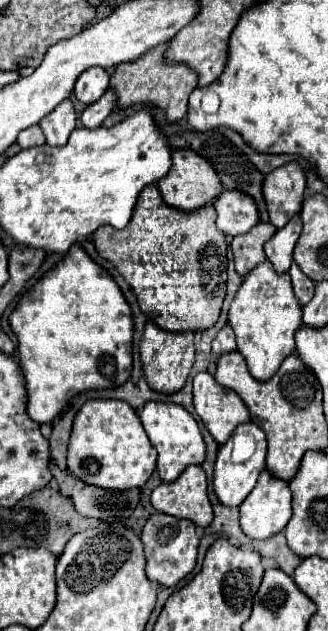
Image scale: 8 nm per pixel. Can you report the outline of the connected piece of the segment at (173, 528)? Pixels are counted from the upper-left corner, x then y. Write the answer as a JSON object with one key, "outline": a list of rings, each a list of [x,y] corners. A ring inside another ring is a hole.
{"outline":[[[156,512],[148,518],[140,538],[148,562],[146,574],[150,580],[156,580],[160,586],[176,586],[184,576],[188,576],[194,570],[196,554],[198,554],[198,534],[194,522]]]}

